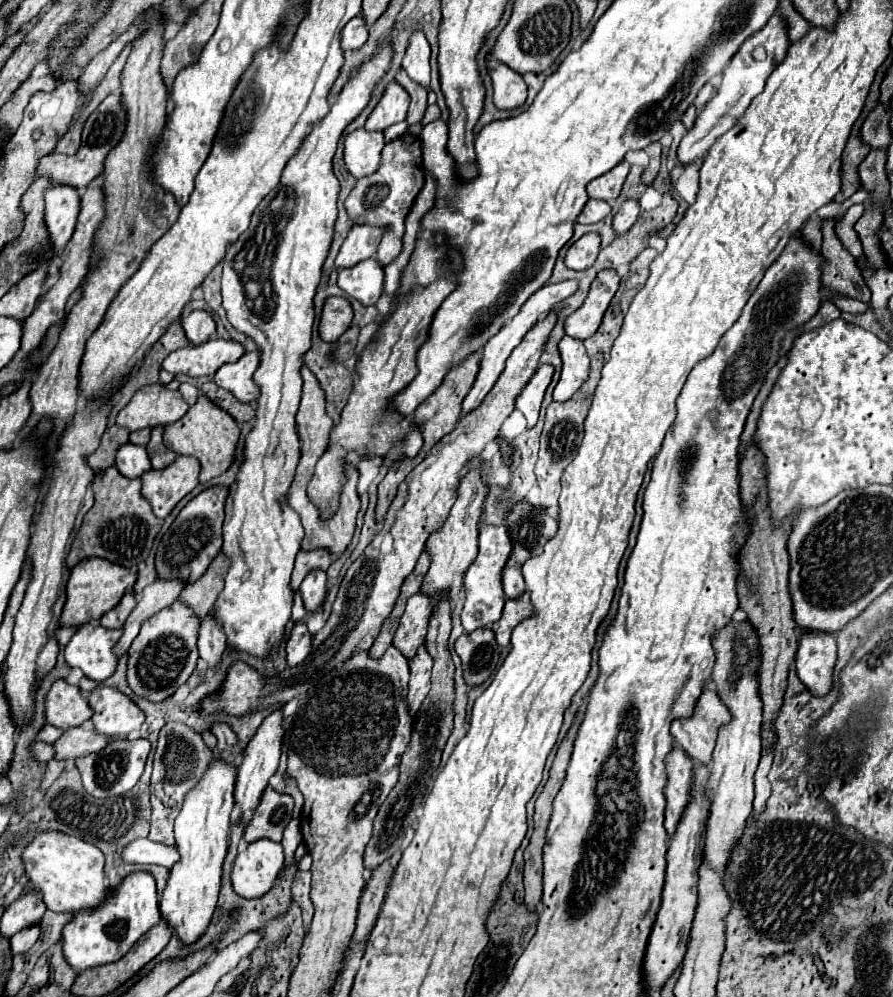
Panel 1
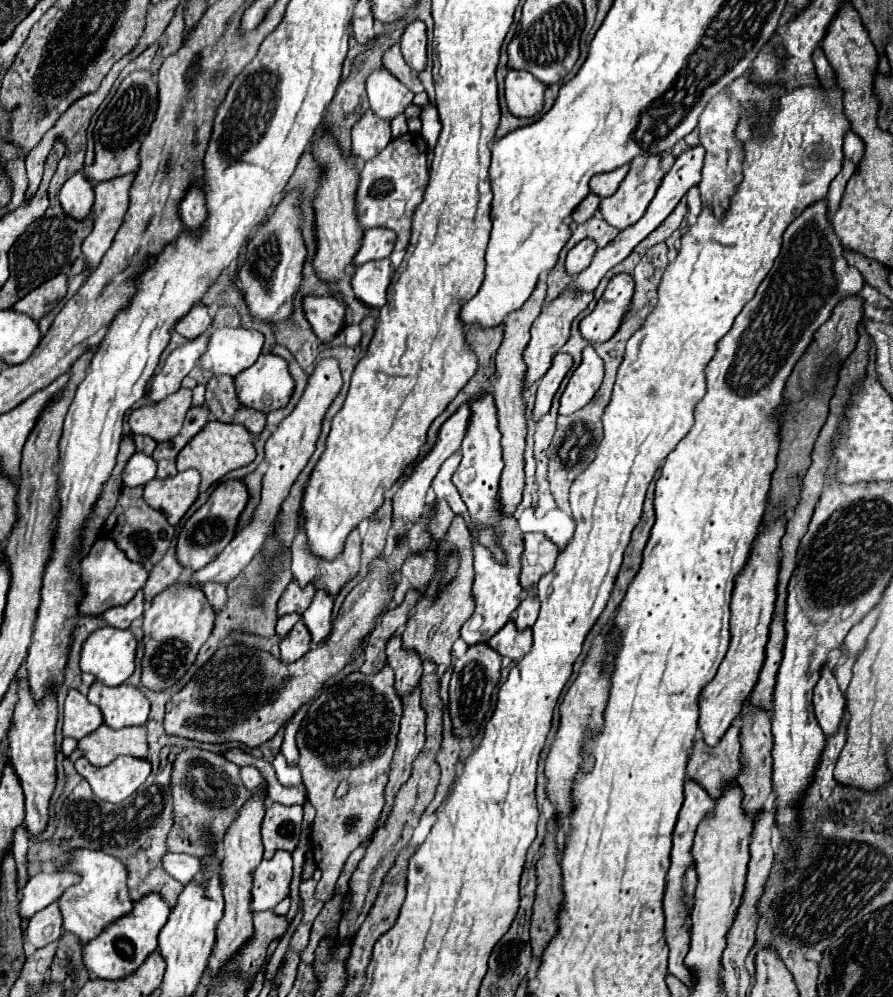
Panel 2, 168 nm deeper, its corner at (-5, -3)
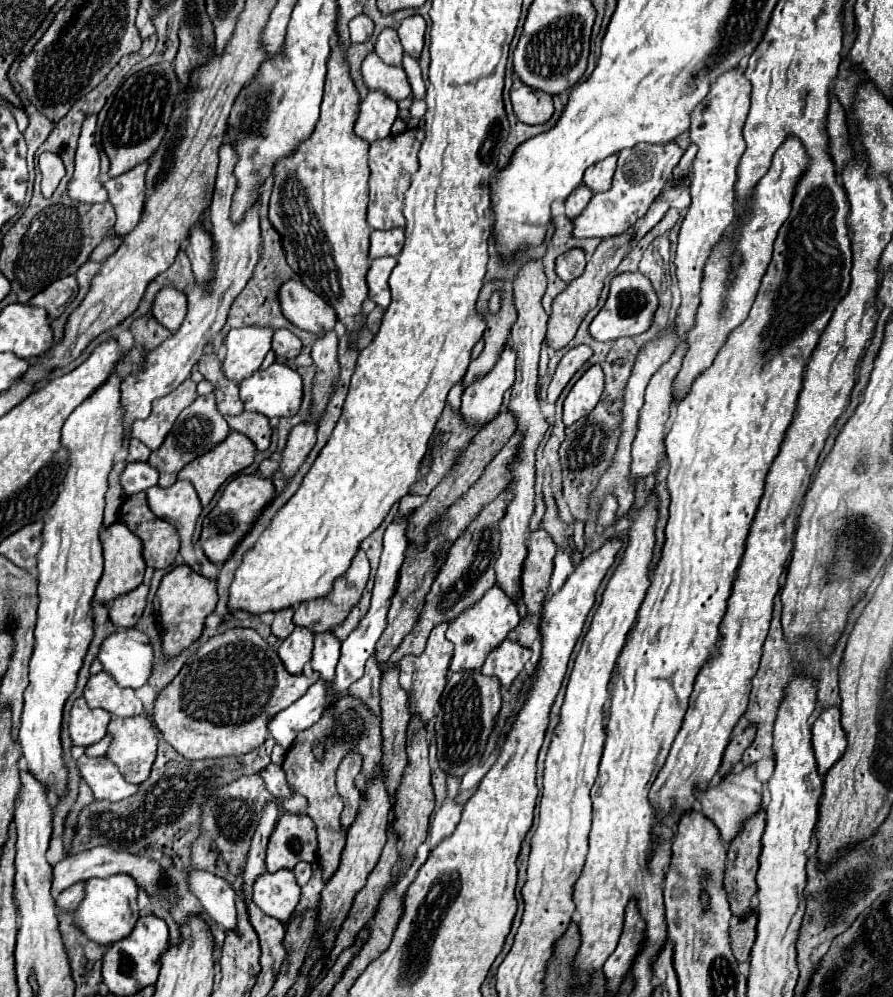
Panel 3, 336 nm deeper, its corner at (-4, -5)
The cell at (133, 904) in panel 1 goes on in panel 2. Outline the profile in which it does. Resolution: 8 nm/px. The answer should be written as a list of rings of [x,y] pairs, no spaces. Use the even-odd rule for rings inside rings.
[[[144,896],[142,900],[134,902],[134,910],[128,916],[116,920],[112,928],[104,930],[96,940],[90,940],[84,946],[86,968],[104,980],[122,980],[134,974],[144,964],[144,960],[152,952],[156,952],[158,932],[166,924],[168,914],[170,914],[170,906],[164,904],[160,896]]]

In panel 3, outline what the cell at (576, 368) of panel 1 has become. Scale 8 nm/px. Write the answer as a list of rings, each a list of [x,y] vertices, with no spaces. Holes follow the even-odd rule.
[[[593,364],[573,384],[569,396],[565,398],[565,404],[563,404],[565,426],[571,426],[581,416],[587,416],[599,402],[601,392],[603,392],[603,370],[599,364]]]

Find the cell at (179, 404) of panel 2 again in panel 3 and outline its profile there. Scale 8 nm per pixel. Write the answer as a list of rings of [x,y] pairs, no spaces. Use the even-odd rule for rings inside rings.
[[[187,378],[169,396],[159,398],[157,402],[153,402],[151,416],[133,424],[133,438],[139,438],[151,450],[159,448],[163,444],[165,436],[169,434],[171,426],[175,424],[175,418],[179,416],[179,412],[183,408],[187,408],[197,398],[195,386],[197,384],[191,378]]]

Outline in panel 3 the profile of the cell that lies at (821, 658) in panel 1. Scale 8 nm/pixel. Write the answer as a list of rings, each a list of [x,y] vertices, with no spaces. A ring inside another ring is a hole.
[[[833,706],[831,710],[821,710],[811,734],[813,734],[813,750],[817,756],[817,764],[821,774],[825,774],[845,752],[847,746],[847,732],[841,726],[839,708]]]

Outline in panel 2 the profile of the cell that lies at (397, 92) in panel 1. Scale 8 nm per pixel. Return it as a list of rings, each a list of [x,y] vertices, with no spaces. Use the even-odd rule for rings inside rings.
[[[378,68],[368,76],[366,92],[368,92],[372,112],[376,112],[376,116],[388,118],[388,120],[392,120],[396,114],[404,112],[414,98],[414,94],[386,68]]]

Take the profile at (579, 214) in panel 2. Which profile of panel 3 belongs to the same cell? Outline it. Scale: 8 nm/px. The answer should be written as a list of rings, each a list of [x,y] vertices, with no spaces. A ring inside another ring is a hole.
[[[579,186],[579,188],[577,188],[577,190],[567,198],[567,202],[565,202],[567,216],[569,216],[571,220],[577,218],[577,216],[587,208],[591,196],[593,196],[593,192],[591,192],[587,186]]]

